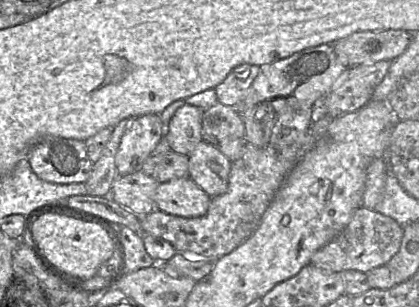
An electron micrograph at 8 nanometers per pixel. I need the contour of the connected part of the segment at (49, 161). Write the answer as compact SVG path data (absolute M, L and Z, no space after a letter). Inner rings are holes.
M46 138L38 142L26 160L41 180L56 184L85 183L93 165L84 141L65 138Z

